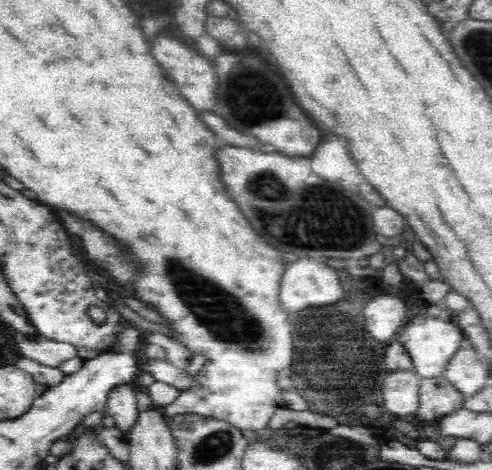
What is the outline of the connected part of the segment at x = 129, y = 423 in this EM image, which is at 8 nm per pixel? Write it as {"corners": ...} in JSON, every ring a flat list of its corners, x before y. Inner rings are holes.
{"corners":[[117,385,107,395,105,413,111,415,116,422,116,429,119,429,125,437,132,431,136,420,139,419,137,410,137,397,132,385]]}

